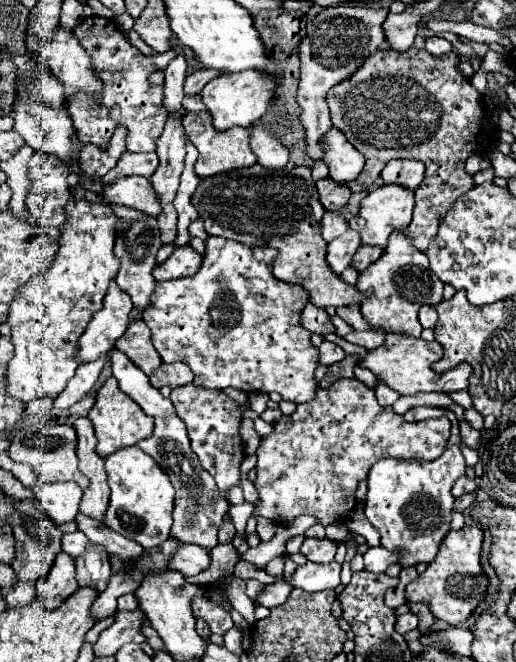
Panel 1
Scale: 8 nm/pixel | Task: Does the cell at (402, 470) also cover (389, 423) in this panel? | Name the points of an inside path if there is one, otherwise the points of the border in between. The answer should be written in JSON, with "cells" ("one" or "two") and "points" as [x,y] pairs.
{"cells":"two","points":[[367,480],[369,470],[382,459],[390,457],[399,458],[399,460],[431,461],[437,459],[446,450],[450,437]]}

